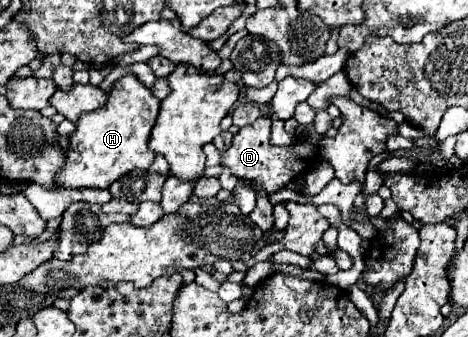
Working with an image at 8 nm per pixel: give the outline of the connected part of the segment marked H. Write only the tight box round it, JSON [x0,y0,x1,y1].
[57,74,161,188]

